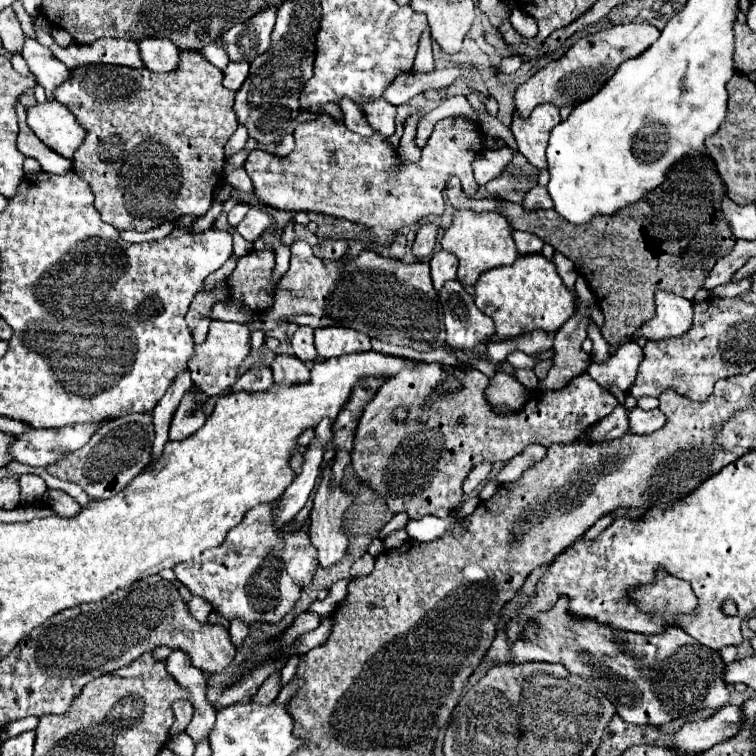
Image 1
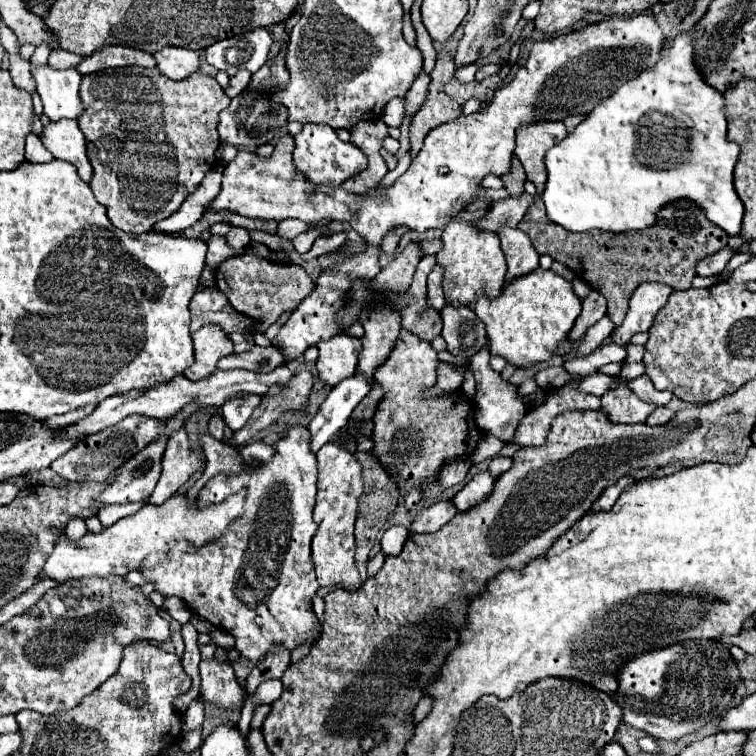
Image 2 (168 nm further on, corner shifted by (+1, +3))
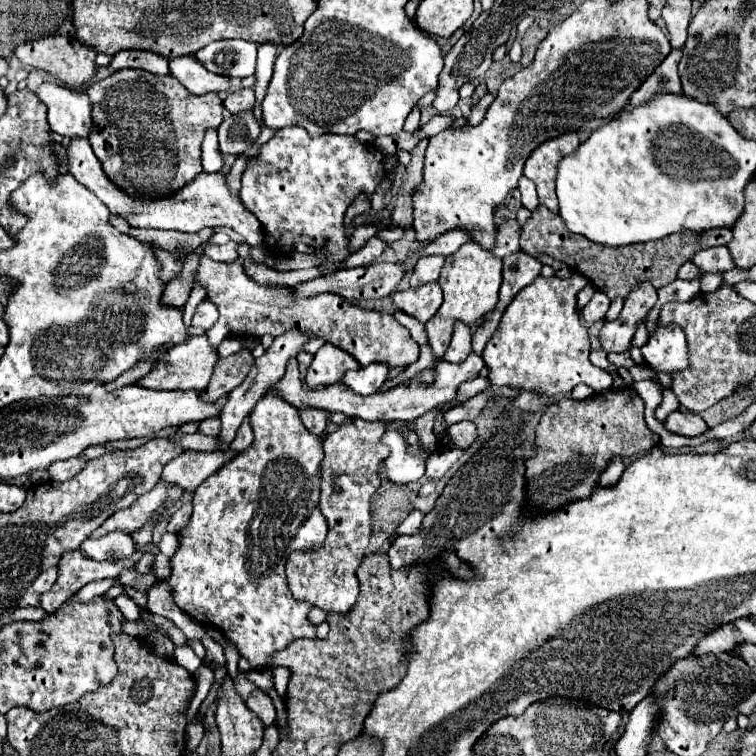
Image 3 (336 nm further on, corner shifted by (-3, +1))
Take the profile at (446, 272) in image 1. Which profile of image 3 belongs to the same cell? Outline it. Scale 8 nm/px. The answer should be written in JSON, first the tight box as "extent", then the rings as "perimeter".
{"extent":[393,281,443,323],"perimeter":[[[431,281],[419,289],[399,291],[393,295],[393,301],[407,315],[415,317],[421,323],[427,323],[443,303],[443,291],[437,281]]]}

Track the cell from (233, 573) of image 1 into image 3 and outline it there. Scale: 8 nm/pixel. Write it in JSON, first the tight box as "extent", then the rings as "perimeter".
{"extent":[165,393,327,669],"perimeter":[[[275,393],[265,395],[255,405],[255,409],[251,413],[251,425],[253,425],[253,433],[255,433],[253,445],[249,449],[245,449],[241,455],[237,455],[231,463],[221,467],[217,473],[207,477],[197,487],[195,497],[193,497],[193,515],[191,515],[191,521],[181,529],[179,547],[177,547],[175,555],[171,557],[171,575],[165,579],[165,583],[173,589],[173,599],[181,611],[185,611],[193,619],[197,619],[203,627],[215,627],[225,637],[229,637],[235,643],[235,647],[239,649],[241,657],[245,657],[249,661],[251,669],[265,669],[265,667],[269,667],[273,653],[287,649],[287,645],[293,643],[295,639],[305,639],[305,637],[317,639],[317,625],[313,625],[309,621],[309,611],[313,609],[313,605],[311,603],[307,605],[307,601],[297,601],[293,597],[289,583],[287,583],[287,575],[285,575],[285,563],[287,563],[289,555],[295,551],[319,549],[325,541],[325,535],[327,535],[327,521],[323,519],[323,515],[319,511],[319,479],[321,479],[319,471],[321,471],[321,461],[323,461],[323,441],[319,435],[313,435],[311,431],[307,431],[307,427],[299,419],[297,409],[291,403],[279,399]]]}

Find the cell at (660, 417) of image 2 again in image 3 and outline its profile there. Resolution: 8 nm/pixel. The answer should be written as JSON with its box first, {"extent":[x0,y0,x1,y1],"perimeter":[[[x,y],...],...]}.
{"extent":[663,411,707,437],"perimeter":[[[673,411],[665,421],[663,421],[665,429],[671,431],[671,433],[677,433],[677,435],[685,435],[685,437],[697,437],[701,433],[707,431],[707,425],[705,421],[695,415],[695,413],[689,413],[689,411]]]}

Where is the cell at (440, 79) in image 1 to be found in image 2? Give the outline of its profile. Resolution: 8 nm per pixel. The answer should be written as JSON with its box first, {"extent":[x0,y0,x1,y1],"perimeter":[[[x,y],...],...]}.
{"extent":[455,63,479,83],"perimeter":[[[471,63],[471,65],[465,65],[465,67],[459,67],[455,71],[455,79],[463,81],[463,83],[471,83],[475,79],[475,73],[479,71],[479,65],[477,63]]]}

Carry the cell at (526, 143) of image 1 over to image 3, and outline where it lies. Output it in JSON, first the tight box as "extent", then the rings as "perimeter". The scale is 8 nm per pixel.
{"extent":[525,131,579,211],"perimeter":[[[575,131],[563,133],[555,139],[541,143],[533,155],[525,161],[525,175],[537,185],[539,203],[547,205],[547,209],[557,211],[555,197],[555,171],[557,163],[563,155],[569,155],[579,147],[579,137]]]}

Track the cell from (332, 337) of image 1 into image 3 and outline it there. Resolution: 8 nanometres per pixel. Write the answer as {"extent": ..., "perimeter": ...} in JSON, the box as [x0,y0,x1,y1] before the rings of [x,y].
{"extent":[305,343,361,389],"perimeter":[[[327,343],[315,353],[313,363],[309,365],[309,371],[305,375],[305,383],[311,389],[323,389],[323,387],[339,383],[345,371],[359,369],[359,367],[361,365],[357,363],[357,359],[353,359],[347,351]]]}

